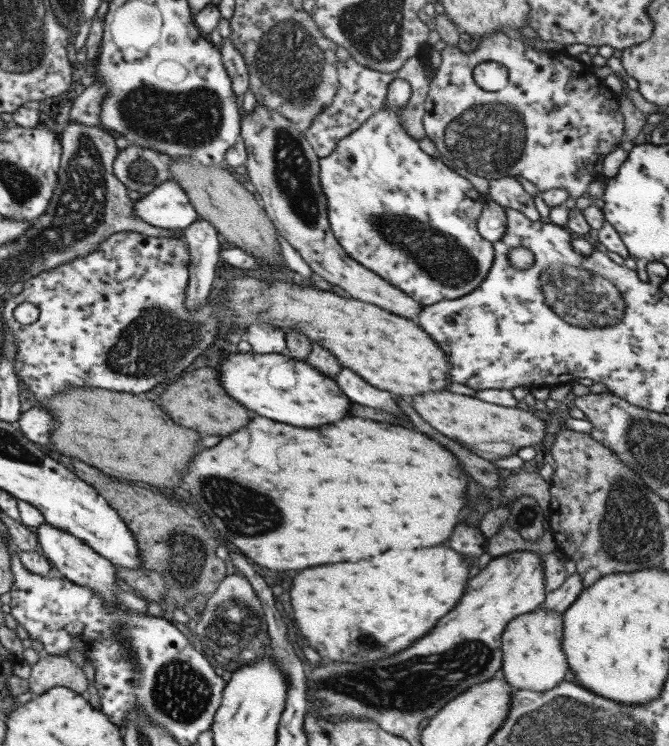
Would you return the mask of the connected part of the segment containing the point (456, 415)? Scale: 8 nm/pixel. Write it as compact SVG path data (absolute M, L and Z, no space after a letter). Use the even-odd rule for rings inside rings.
M424 392L412 398L414 410L438 432L448 438L456 438L458 444L466 446L485 460L494 461L516 455L520 448L542 443L548 421L536 417L517 407L499 406L483 402L472 396L452 392Z

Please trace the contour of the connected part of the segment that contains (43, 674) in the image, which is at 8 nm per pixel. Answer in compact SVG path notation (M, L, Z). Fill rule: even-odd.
M65 656L40 657L37 663L31 666L32 675L28 679L30 691L36 695L44 694L48 689L58 685L82 694L88 688L88 680L82 670L70 658Z

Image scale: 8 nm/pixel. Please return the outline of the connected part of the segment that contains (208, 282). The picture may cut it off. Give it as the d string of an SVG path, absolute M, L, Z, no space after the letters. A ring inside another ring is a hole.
M199 219L187 226L183 234L192 258L184 306L188 310L198 312L200 306L204 306L212 292L212 282L216 278L216 266L220 262L218 230L207 220Z

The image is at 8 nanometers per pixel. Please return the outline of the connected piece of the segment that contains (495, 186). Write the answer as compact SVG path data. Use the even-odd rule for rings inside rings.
M502 177L498 179L489 180L490 197L496 203L504 208L514 208L519 210L534 221L540 220L540 214L534 206L533 197L526 192L520 182L515 177Z

